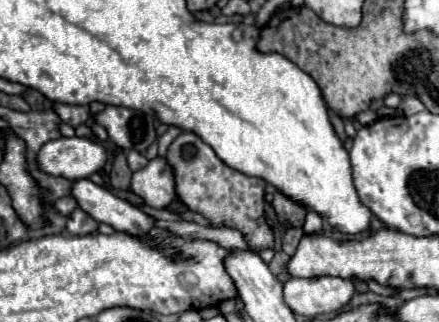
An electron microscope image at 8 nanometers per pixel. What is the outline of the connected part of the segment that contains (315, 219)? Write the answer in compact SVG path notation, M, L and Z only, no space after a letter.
M309 211L309 213L307 213L307 217L305 217L305 223L303 223L303 231L305 231L305 233L319 231L319 229L321 229L321 225L323 225L321 215L319 215L319 213L315 213L315 211Z

